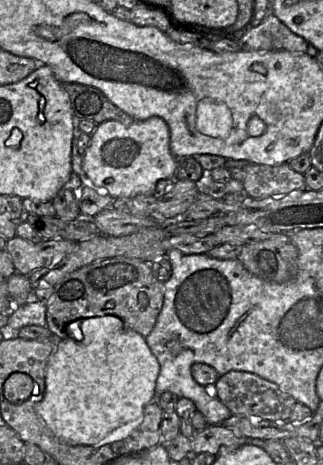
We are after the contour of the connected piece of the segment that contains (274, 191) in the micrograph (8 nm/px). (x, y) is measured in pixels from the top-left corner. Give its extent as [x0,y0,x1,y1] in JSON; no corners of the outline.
[242,163,307,199]

